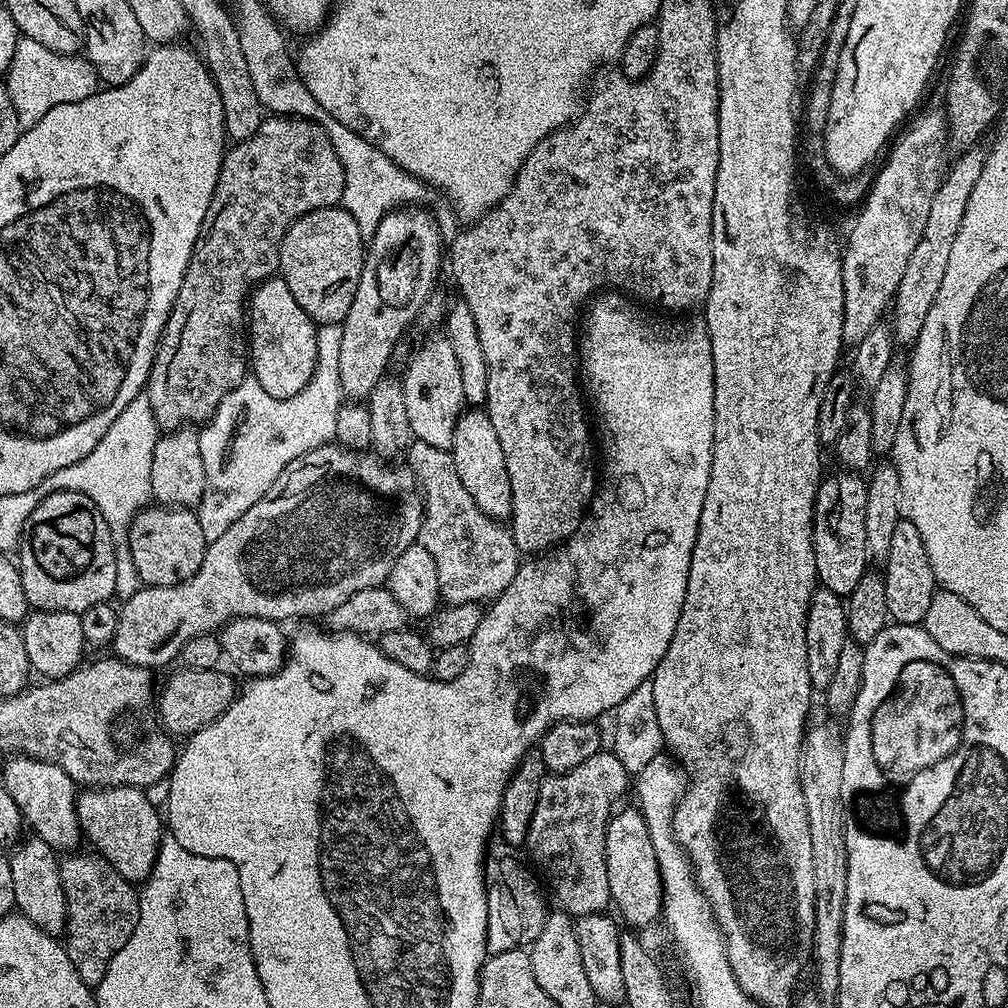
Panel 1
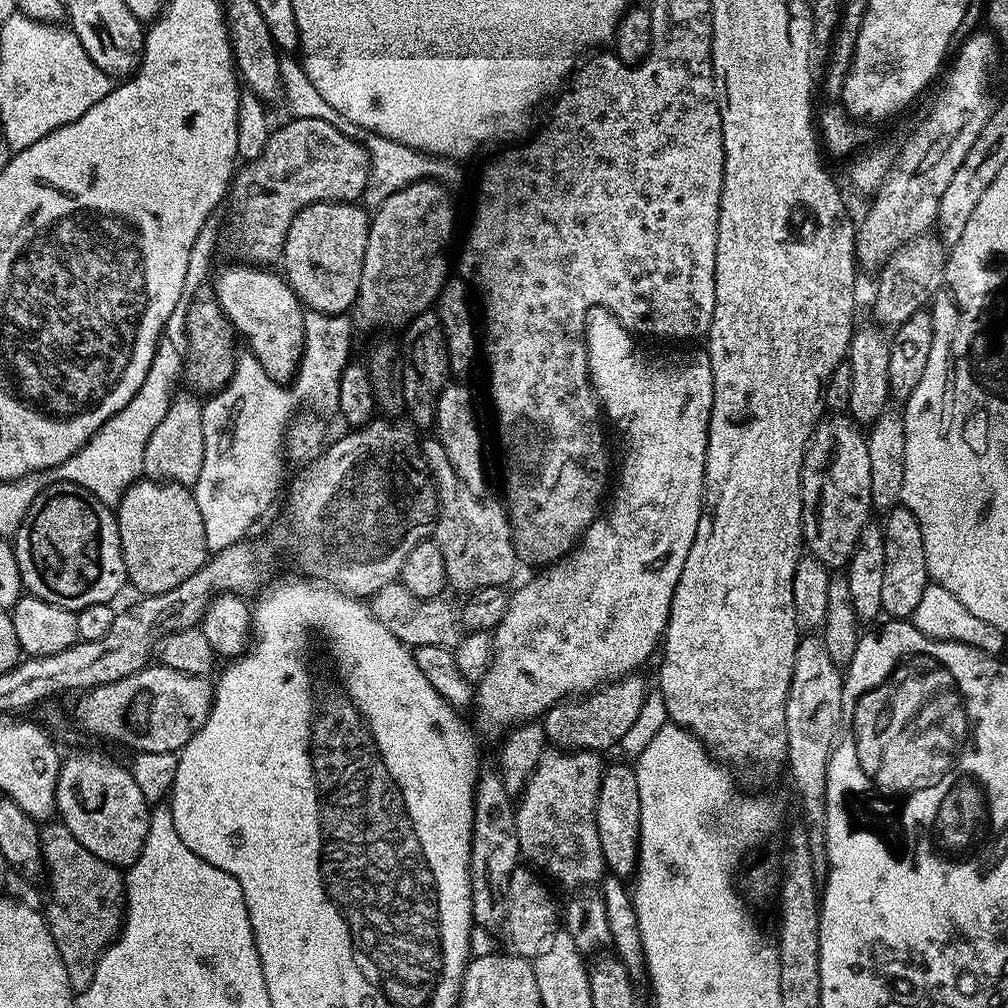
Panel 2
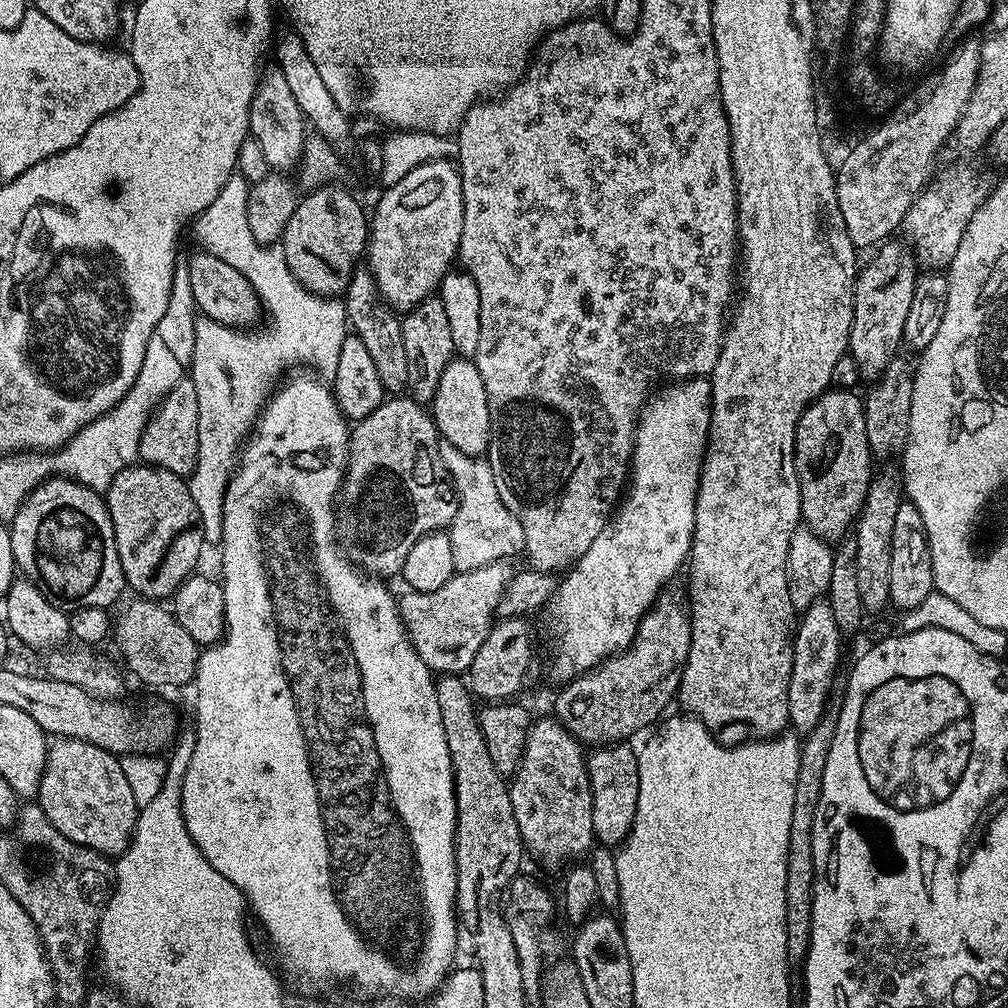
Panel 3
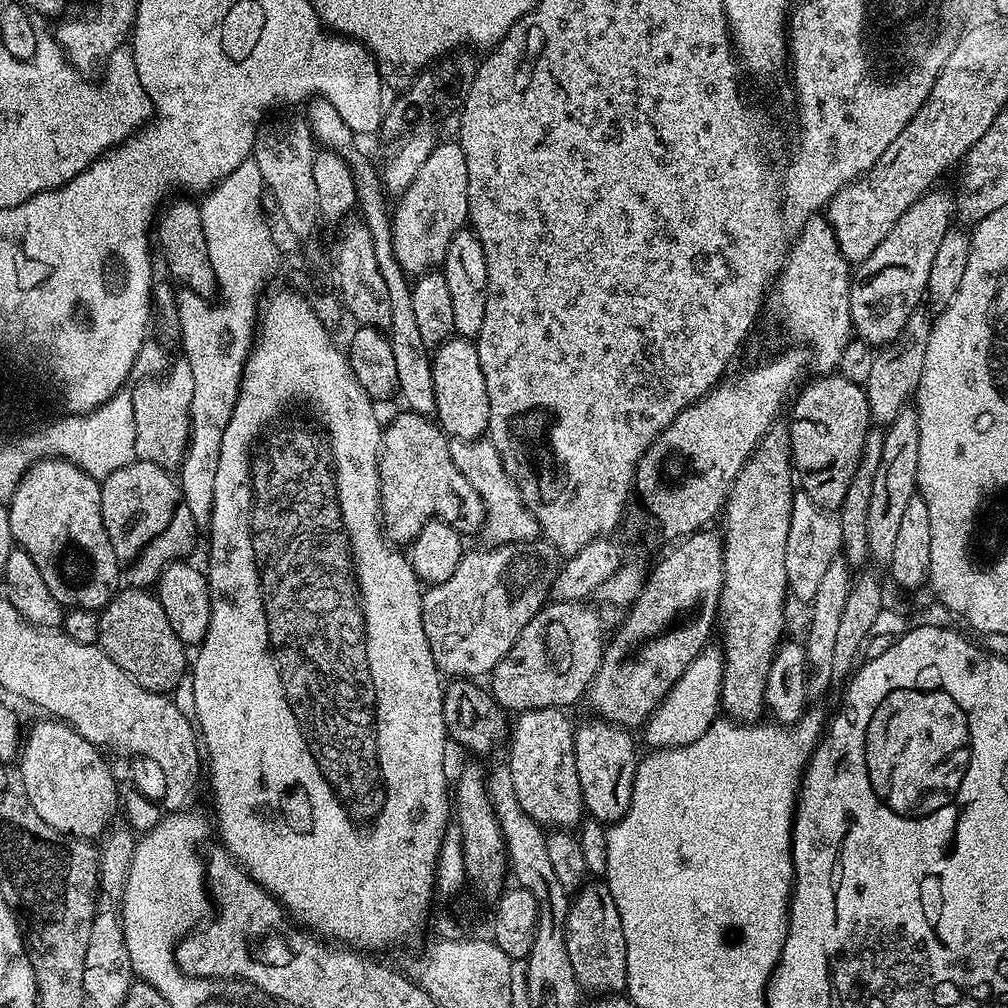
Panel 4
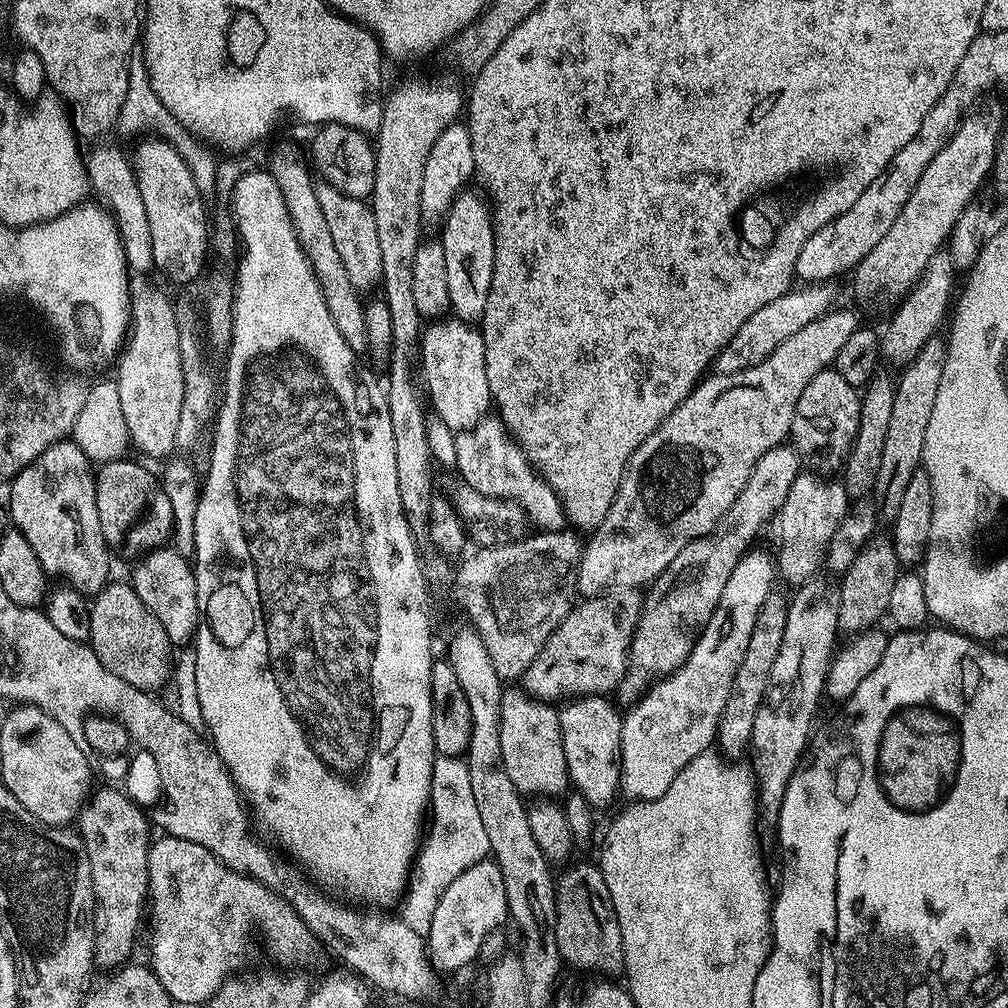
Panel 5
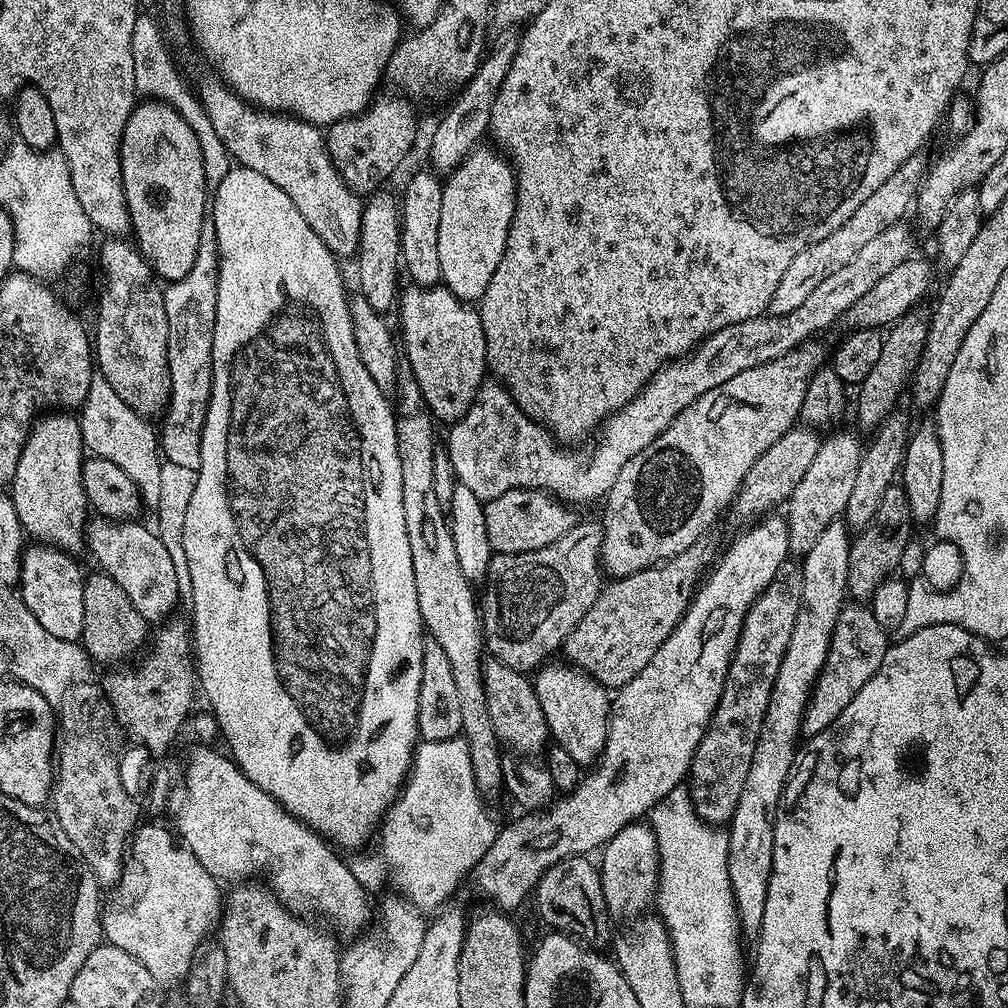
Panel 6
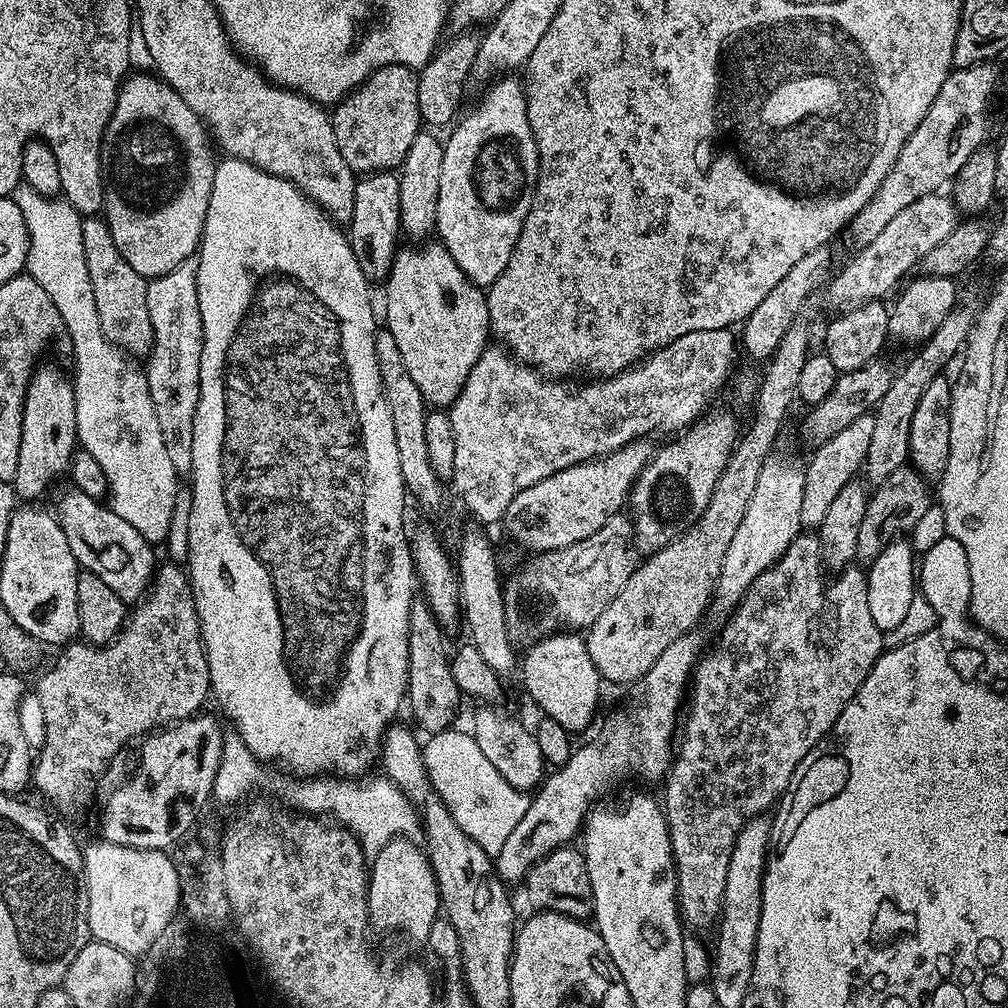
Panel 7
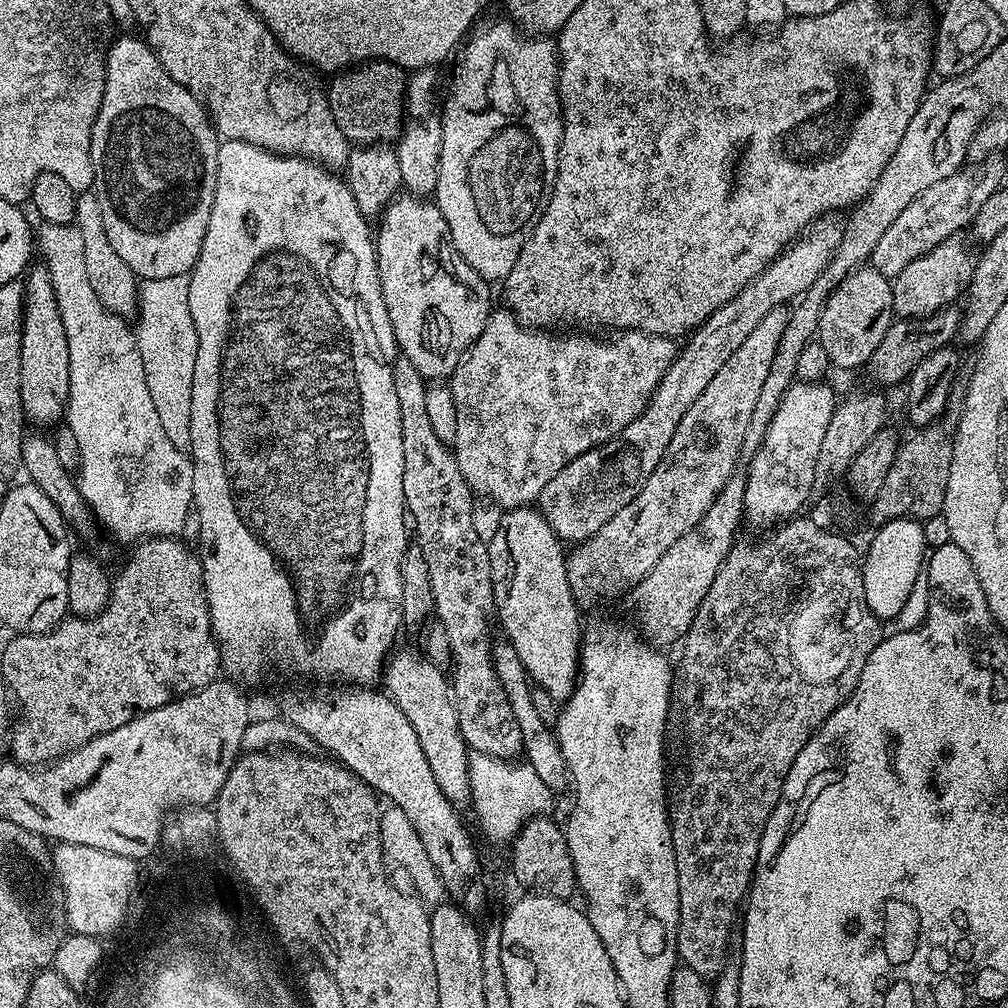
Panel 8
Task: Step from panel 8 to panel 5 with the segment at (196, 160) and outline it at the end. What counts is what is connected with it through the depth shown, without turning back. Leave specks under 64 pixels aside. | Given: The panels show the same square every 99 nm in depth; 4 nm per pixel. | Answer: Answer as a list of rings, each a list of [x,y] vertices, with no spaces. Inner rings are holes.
[[[144,138],[137,144],[140,145],[136,153],[131,153],[130,163],[150,222],[155,271],[165,272],[170,279],[184,284],[195,278],[196,271],[204,264],[204,255],[210,252],[210,216],[204,213],[205,197],[194,186],[190,166],[167,139]]]

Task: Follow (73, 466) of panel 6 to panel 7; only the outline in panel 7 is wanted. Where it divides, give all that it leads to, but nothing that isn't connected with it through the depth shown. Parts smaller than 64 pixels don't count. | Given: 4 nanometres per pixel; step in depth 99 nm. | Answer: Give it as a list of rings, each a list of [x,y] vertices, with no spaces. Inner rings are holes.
[[[37,367],[32,373],[26,399],[24,399],[24,413],[22,414],[22,442],[18,450],[18,470],[14,487],[16,495],[21,501],[36,502],[48,486],[60,475],[69,471],[72,463],[72,453],[78,447],[76,439],[76,403],[74,402],[74,390],[69,373],[60,368]]]

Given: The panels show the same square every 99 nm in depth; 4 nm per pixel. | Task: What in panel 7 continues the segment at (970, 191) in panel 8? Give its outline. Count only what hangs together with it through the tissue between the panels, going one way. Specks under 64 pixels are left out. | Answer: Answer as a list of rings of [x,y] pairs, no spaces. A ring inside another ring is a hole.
[[[933,194],[918,198],[918,202],[910,202],[902,214],[895,216],[882,234],[874,238],[866,247],[859,249],[856,257],[827,283],[828,304],[837,313],[846,312],[849,308],[857,308],[869,300],[880,300],[884,295],[895,289],[909,275],[911,268],[915,269],[942,238],[954,231],[958,223],[956,205],[944,194]],[[905,275],[905,276],[904,276]],[[904,276],[904,277],[903,277]],[[901,279],[901,280],[900,280]],[[900,280],[900,281],[899,281]],[[897,283],[897,284],[896,284]],[[896,284],[896,285],[895,285]]]

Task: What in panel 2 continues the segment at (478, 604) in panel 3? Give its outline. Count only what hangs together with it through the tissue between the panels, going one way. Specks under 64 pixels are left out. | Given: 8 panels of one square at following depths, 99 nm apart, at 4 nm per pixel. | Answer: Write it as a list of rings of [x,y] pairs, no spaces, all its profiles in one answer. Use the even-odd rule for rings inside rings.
[[[402,583],[387,584],[382,586],[370,598],[370,607],[374,618],[394,634],[409,649],[415,650],[422,646],[438,646],[449,650],[455,649],[460,642],[462,629],[458,619],[457,609],[451,608],[444,598],[427,600],[418,598],[406,590]]]

